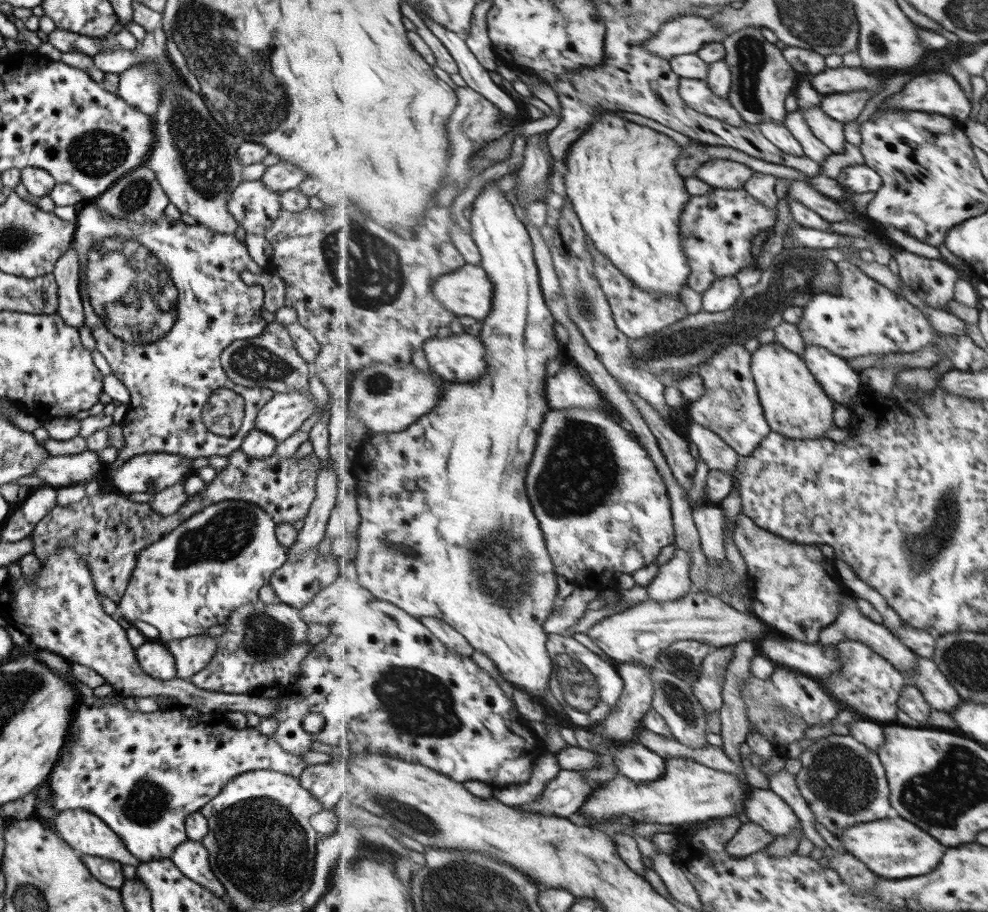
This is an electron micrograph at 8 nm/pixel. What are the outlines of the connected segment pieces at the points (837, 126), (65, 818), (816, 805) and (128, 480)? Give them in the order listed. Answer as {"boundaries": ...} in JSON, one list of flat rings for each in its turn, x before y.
{"boundaries":[[[821,107,803,110,803,117,815,133,834,153,841,154,846,151,848,140,845,134,845,123,837,122,831,116,827,116]],[[83,809,58,811,50,827,56,831,76,853,108,858,124,865,136,867,139,861,123,846,121,839,97,816]],[[827,735,814,741,808,749,799,755,802,763,796,779,804,798,813,810,817,822,821,823,833,835,842,835,849,827,874,820,892,819,897,816,898,810,891,806,890,782,886,775,885,765,876,749,869,748,858,741,853,735]],[[145,453,132,456,109,476,118,494,146,492,153,496,194,473,191,459,171,453]]]}

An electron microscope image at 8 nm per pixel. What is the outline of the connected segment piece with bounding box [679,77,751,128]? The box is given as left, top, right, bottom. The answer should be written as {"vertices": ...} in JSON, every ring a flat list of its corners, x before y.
{"vertices":[[681,77,679,93,689,107,703,115,723,120,735,127,751,128,751,124,741,117,730,99,717,96,707,80]]}

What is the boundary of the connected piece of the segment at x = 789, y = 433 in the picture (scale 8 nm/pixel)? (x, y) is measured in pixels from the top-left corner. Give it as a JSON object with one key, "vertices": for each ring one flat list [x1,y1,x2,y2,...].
{"vertices":[[769,343,753,352,752,372,758,385,758,395,773,431,790,439,816,439,836,435,836,405,826,389,807,366,799,353,786,349,781,343]]}

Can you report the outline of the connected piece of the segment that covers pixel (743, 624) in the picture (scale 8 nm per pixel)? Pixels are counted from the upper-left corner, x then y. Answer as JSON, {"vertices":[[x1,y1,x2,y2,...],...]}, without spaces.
{"vertices":[[688,593,675,602,647,600,637,603,595,623,587,636,603,650,612,663,641,663,659,668,658,656,670,644,681,639,693,639,711,645,714,649,736,646,744,640,763,640,781,634,763,622,753,612,739,612,720,598,706,594]]}

